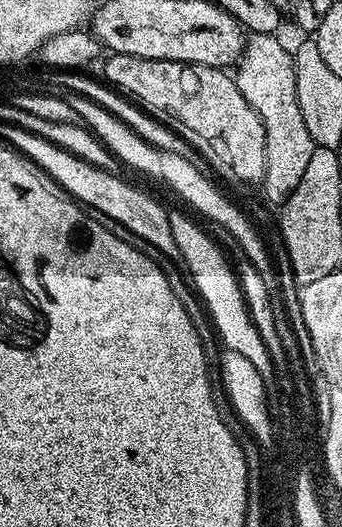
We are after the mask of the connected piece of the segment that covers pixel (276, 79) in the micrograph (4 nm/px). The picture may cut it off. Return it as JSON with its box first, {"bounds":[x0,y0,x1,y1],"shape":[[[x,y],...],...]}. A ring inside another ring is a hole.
{"bounds":[234,34,317,208],"shape":[[[248,34],[240,61],[234,67],[238,92],[246,96],[246,104],[258,112],[266,134],[266,168],[262,179],[264,198],[273,208],[279,208],[298,188],[310,156],[317,144],[311,139],[298,104],[295,87],[295,60],[293,51],[279,42],[276,34]]]}

